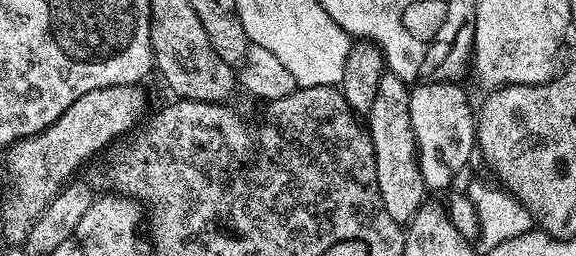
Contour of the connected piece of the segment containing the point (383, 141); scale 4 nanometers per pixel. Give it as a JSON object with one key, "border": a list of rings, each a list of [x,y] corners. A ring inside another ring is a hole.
{"border":[[[383,73],[368,115],[368,133],[376,160],[376,184],[380,200],[388,216],[392,216],[392,220],[400,224],[410,221],[423,204],[422,193],[426,194],[428,190],[422,182],[418,167],[418,151],[415,149],[413,130],[409,122],[409,96],[407,83],[401,82],[394,74]]]}

